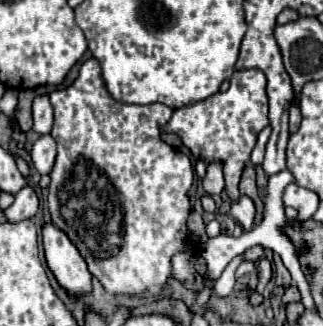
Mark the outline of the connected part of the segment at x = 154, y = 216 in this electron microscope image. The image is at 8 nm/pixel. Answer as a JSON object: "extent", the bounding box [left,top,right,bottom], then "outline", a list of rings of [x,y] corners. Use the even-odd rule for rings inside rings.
{"extent":[48,57,200,297],"outline":[[[92,57],[82,63],[78,77],[72,85],[54,89],[50,93],[50,103],[54,107],[54,127],[52,137],[58,143],[58,157],[56,165],[50,171],[52,183],[48,187],[48,209],[52,215],[52,221],[66,231],[66,235],[72,239],[72,243],[78,247],[82,257],[88,263],[90,273],[102,283],[102,287],[112,295],[134,295],[134,297],[164,297],[168,289],[168,281],[174,279],[172,275],[172,257],[184,251],[198,251],[200,247],[196,243],[190,243],[188,247],[188,215],[192,211],[188,201],[188,189],[192,187],[194,171],[188,157],[184,157],[180,151],[170,147],[166,141],[162,141],[162,127],[170,121],[172,109],[162,103],[152,105],[140,105],[132,107],[126,103],[118,103],[106,89],[100,63]],[[84,159],[96,169],[100,169],[112,187],[116,189],[120,211],[122,211],[122,243],[120,247],[112,245],[106,235],[102,235],[102,227],[92,225],[90,221],[82,219],[82,229],[72,227],[60,211],[60,189],[72,181],[74,165]]]}

